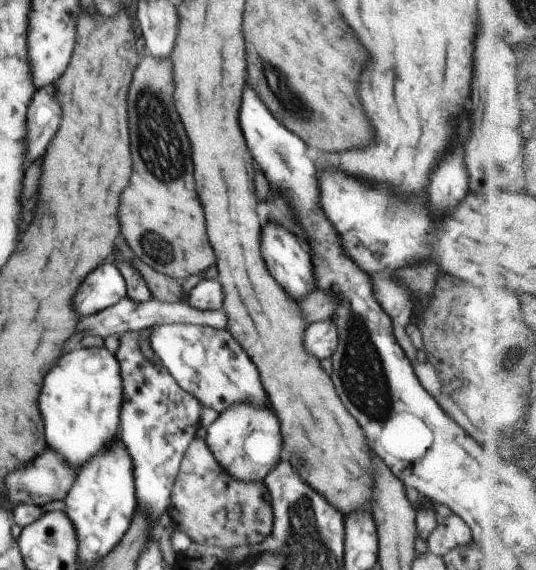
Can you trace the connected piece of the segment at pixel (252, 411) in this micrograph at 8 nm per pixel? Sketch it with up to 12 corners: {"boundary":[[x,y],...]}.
{"boundary":[[233,405],[206,427],[217,463],[263,482],[280,462],[273,411]]}

